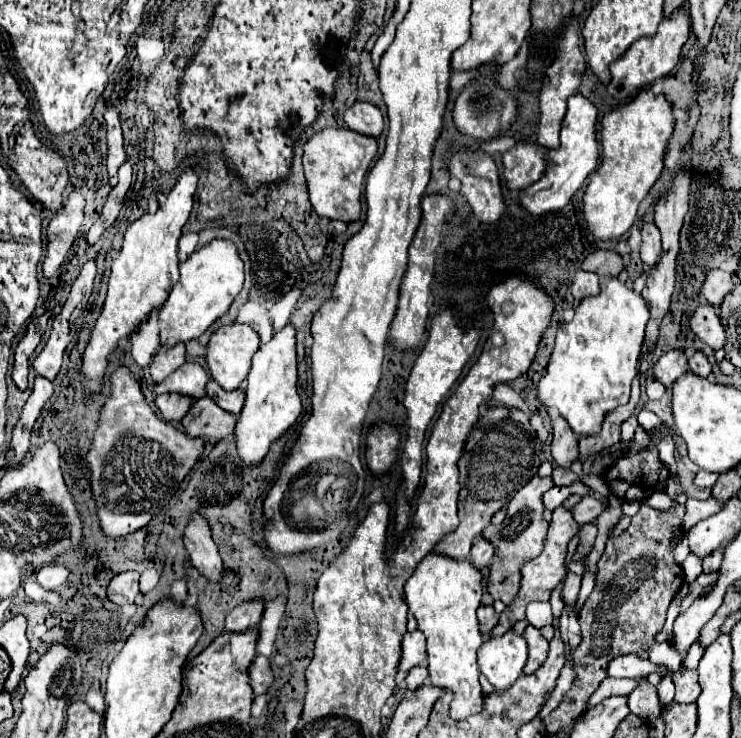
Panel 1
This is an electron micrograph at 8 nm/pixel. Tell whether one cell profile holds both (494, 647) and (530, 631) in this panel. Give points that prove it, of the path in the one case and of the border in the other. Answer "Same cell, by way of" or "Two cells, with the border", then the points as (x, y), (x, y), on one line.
Two cells, with the border (523, 635), (523, 638), (525, 638), (528, 644), (528, 660), (523, 670), (524, 675)

